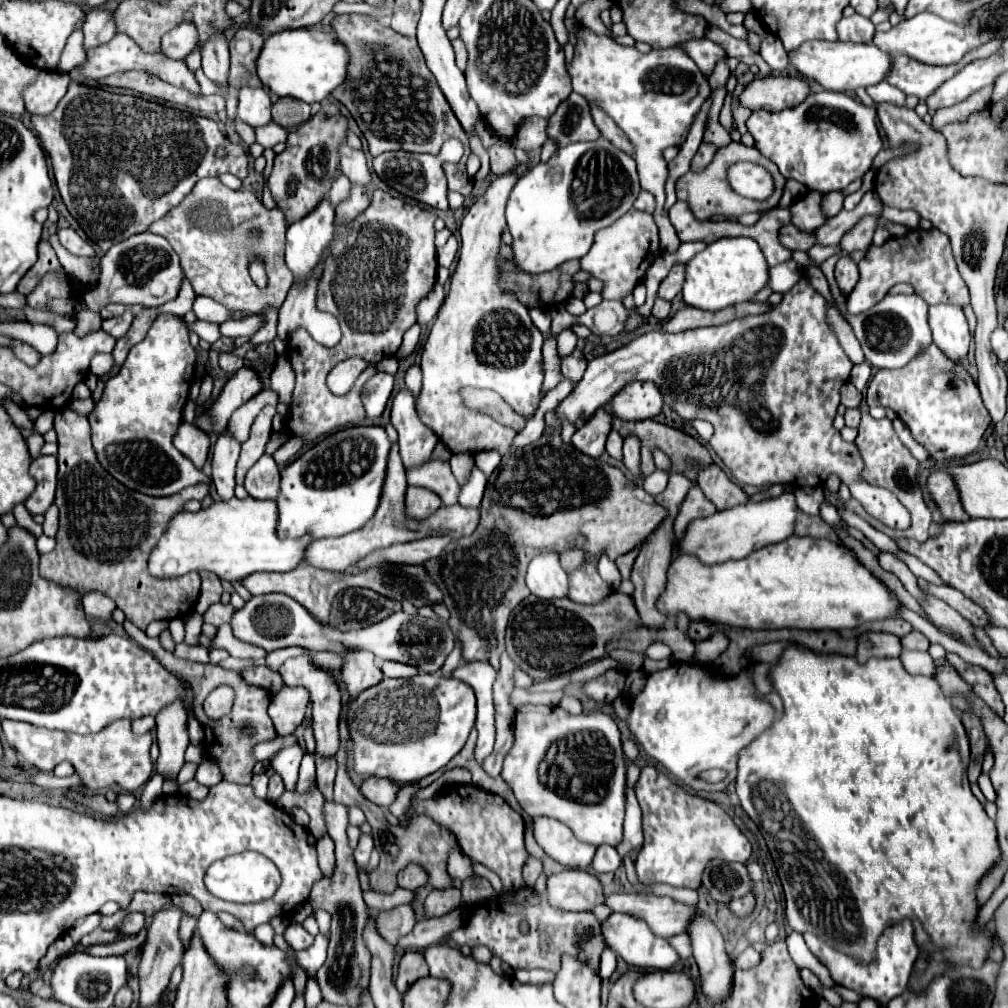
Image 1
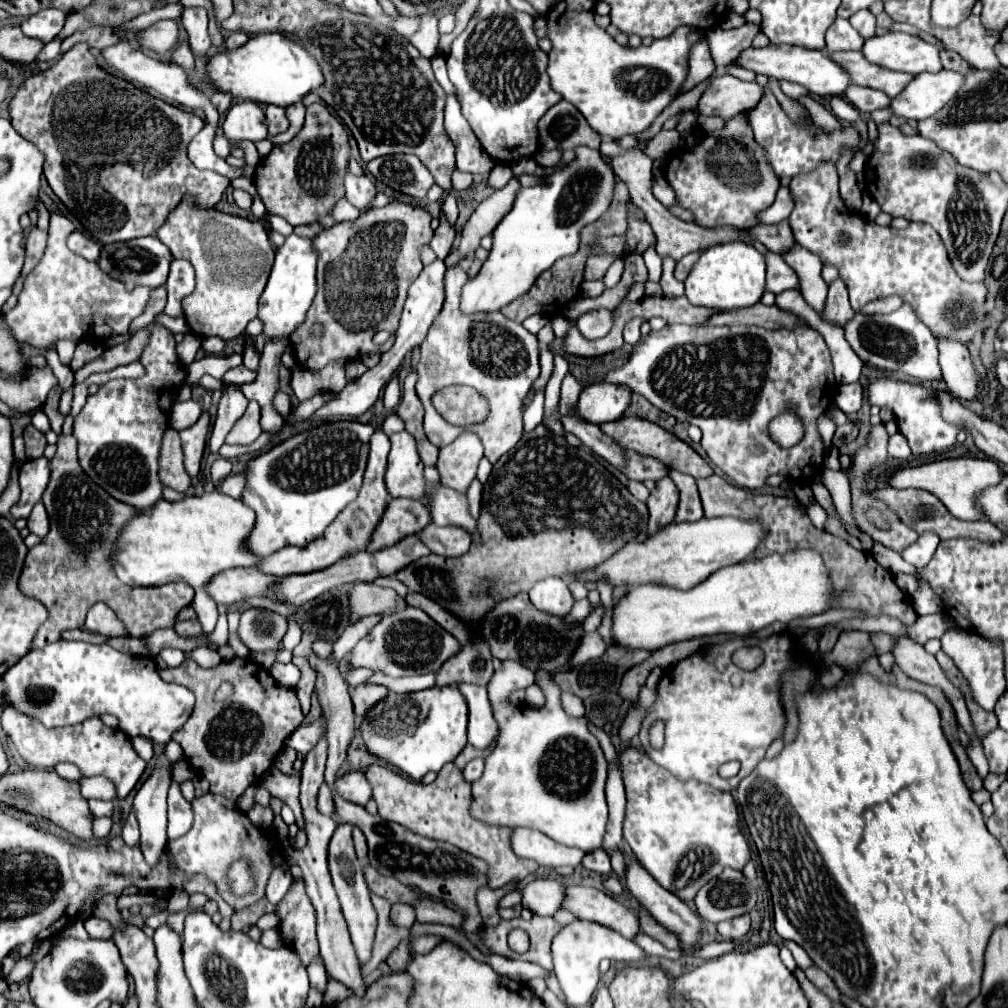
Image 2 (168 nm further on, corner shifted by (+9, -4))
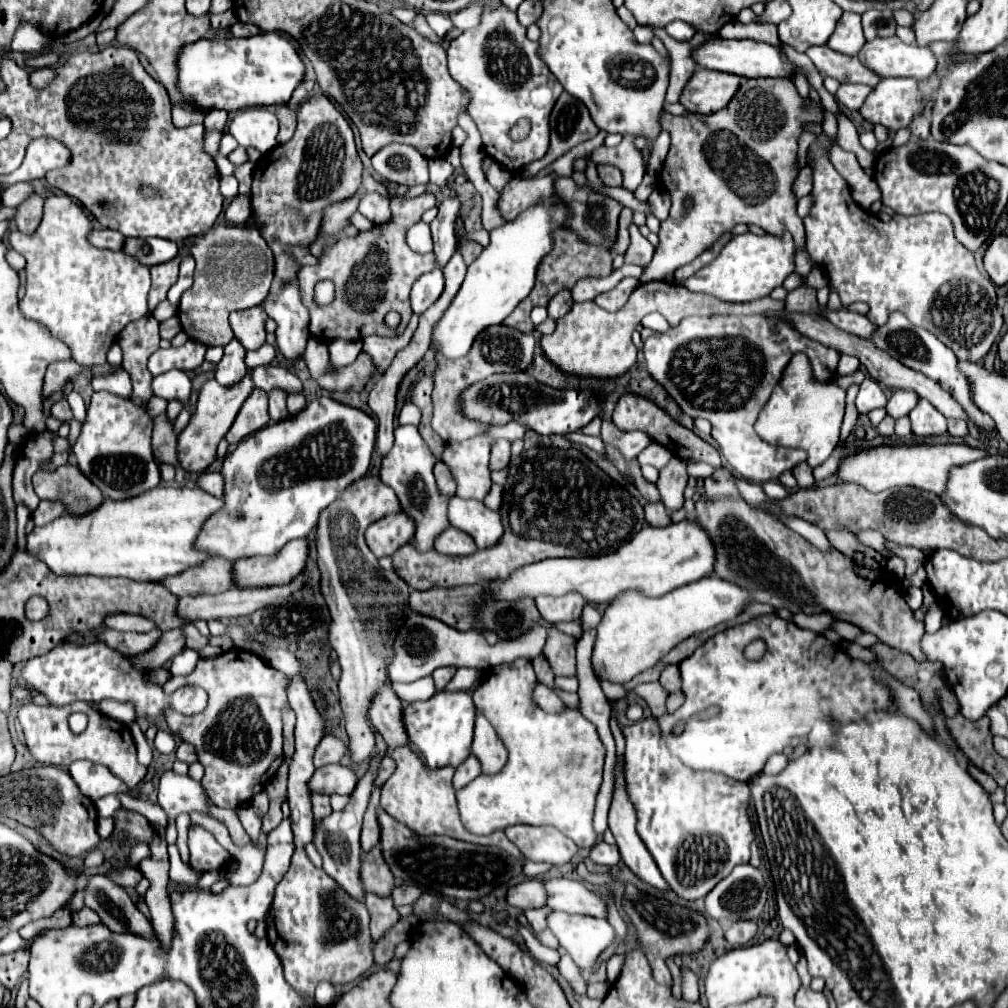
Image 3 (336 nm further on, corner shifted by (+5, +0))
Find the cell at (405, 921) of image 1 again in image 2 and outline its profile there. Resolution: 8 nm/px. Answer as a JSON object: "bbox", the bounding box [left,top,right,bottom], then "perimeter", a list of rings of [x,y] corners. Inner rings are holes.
{"bbox":[391,904,415,928],"perimeter":[[[393,904],[391,906],[391,922],[395,922],[395,926],[411,928],[415,924],[413,908],[409,904]]]}

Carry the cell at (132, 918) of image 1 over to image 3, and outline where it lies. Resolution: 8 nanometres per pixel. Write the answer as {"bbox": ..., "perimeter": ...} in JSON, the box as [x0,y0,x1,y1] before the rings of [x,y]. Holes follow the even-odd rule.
{"bbox":[71,908,99,926],"perimeter":[[[81,908],[77,912],[71,912],[73,924],[77,926],[89,926],[89,924],[99,924],[99,916],[95,912],[91,912],[91,908]]]}

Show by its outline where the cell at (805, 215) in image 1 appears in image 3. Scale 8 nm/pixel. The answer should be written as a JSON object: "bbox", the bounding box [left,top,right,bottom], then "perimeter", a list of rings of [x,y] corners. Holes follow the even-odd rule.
{"bbox":[803,134,1003,364],"perimeter":[[[819,134],[817,142],[811,146],[811,154],[815,204],[809,216],[803,218],[807,252],[817,266],[823,270],[827,268],[829,284],[837,290],[843,306],[865,302],[869,306],[867,318],[877,326],[883,326],[891,312],[903,312],[915,326],[927,328],[945,346],[949,346],[959,360],[981,364],[983,356],[991,350],[999,336],[1003,322],[993,322],[993,314],[989,314],[997,302],[993,282],[977,270],[973,254],[957,242],[951,220],[939,212],[929,212],[917,216],[895,216],[889,222],[883,222],[853,200],[849,184],[829,160],[829,138],[825,134]]]}

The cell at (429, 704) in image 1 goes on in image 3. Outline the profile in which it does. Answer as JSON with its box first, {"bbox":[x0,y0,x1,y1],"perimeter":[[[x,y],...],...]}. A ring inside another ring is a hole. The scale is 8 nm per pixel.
{"bbox":[403,692,475,768],"perimeter":[[[439,692],[425,702],[409,704],[403,710],[403,722],[409,740],[421,752],[429,768],[459,766],[471,754],[473,726],[475,726],[475,704],[469,692]]]}

